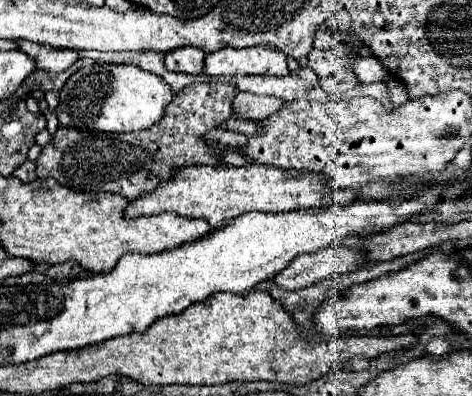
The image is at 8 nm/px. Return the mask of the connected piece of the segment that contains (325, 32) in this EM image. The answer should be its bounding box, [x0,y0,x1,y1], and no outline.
[315,18,331,50]

